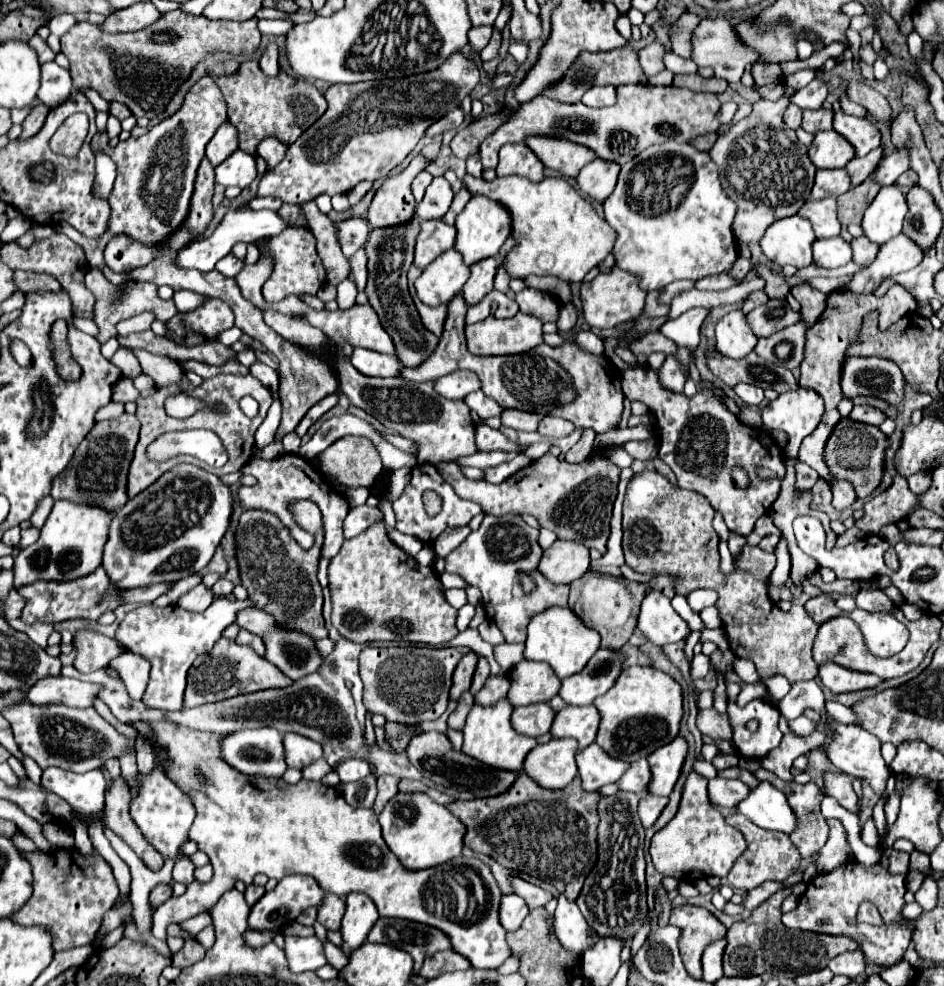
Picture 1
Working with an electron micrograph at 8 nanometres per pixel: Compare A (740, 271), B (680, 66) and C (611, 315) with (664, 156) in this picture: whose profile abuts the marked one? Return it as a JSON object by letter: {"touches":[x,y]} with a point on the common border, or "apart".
{"A":{"touches":[732,264]},"B":"apart","C":{"touches":[633,276]}}

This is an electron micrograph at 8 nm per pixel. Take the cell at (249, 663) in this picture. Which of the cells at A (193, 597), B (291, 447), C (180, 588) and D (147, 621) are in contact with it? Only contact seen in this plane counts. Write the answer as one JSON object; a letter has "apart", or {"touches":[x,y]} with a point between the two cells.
{"A":"apart","B":"apart","C":"apart","D":{"touches":[191,667]}}

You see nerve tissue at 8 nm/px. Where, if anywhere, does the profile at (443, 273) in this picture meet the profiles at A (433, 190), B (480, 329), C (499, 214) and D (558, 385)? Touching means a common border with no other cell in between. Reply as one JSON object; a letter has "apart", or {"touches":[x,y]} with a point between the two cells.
{"A":"apart","B":"apart","C":{"touches":[461,256]},"D":{"touches":[452,298]}}

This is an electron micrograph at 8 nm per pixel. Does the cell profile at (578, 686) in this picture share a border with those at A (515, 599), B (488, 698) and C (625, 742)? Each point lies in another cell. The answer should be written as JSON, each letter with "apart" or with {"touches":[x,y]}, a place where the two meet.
{"A":"apart","B":"apart","C":{"touches":[608,688]}}

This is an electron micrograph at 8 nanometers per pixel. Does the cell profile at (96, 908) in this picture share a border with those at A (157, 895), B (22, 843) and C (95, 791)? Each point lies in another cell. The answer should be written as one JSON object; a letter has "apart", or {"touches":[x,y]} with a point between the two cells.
{"A":"apart","B":{"touches":[30,852]},"C":{"touches":[111,869]}}

